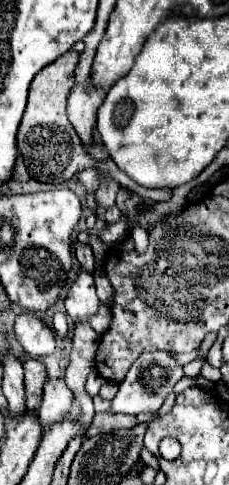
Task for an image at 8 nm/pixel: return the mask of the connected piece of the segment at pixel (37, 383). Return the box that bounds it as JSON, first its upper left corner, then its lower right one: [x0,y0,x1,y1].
[23,360,49,412]

